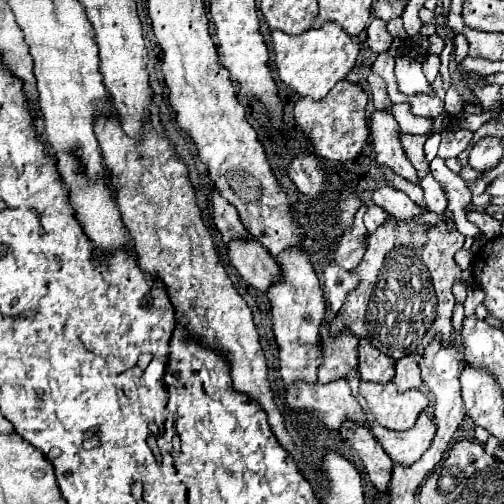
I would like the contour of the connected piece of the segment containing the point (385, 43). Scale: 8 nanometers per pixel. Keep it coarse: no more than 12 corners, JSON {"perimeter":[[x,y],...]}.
{"perimeter":[[384,20],[370,22],[368,46],[376,54],[388,50],[392,36]]}

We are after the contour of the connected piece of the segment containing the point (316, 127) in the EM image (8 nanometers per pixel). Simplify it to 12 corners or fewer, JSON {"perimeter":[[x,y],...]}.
{"perimeter":[[340,80],[326,98],[298,98],[294,118],[332,162],[368,142],[368,94]]}

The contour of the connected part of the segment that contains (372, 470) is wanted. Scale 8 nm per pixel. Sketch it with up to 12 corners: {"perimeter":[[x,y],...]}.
{"perimeter":[[346,420],[342,438],[360,454],[372,484],[384,492],[392,460],[368,424]]}

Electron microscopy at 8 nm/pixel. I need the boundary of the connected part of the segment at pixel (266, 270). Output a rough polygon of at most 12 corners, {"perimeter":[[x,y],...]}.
{"perimeter":[[252,236],[230,240],[232,266],[266,292],[278,280],[272,254]]}

